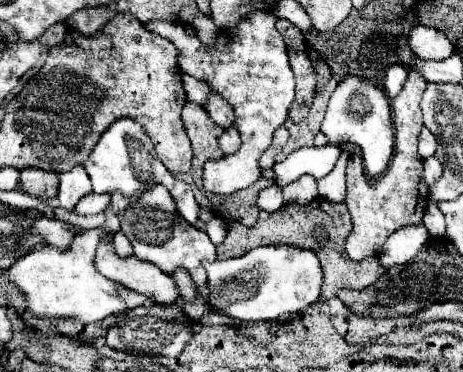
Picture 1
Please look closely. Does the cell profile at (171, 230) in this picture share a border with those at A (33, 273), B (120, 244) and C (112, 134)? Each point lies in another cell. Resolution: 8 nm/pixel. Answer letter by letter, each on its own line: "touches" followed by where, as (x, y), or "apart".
A: touches (119, 222)
B: touches (128, 239)
C: touches (172, 199)

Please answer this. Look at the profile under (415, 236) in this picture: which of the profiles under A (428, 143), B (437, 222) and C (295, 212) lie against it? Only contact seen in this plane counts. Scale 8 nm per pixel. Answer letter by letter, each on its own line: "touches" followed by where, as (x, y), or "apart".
A: apart
B: touches (427, 230)
C: touches (381, 263)

